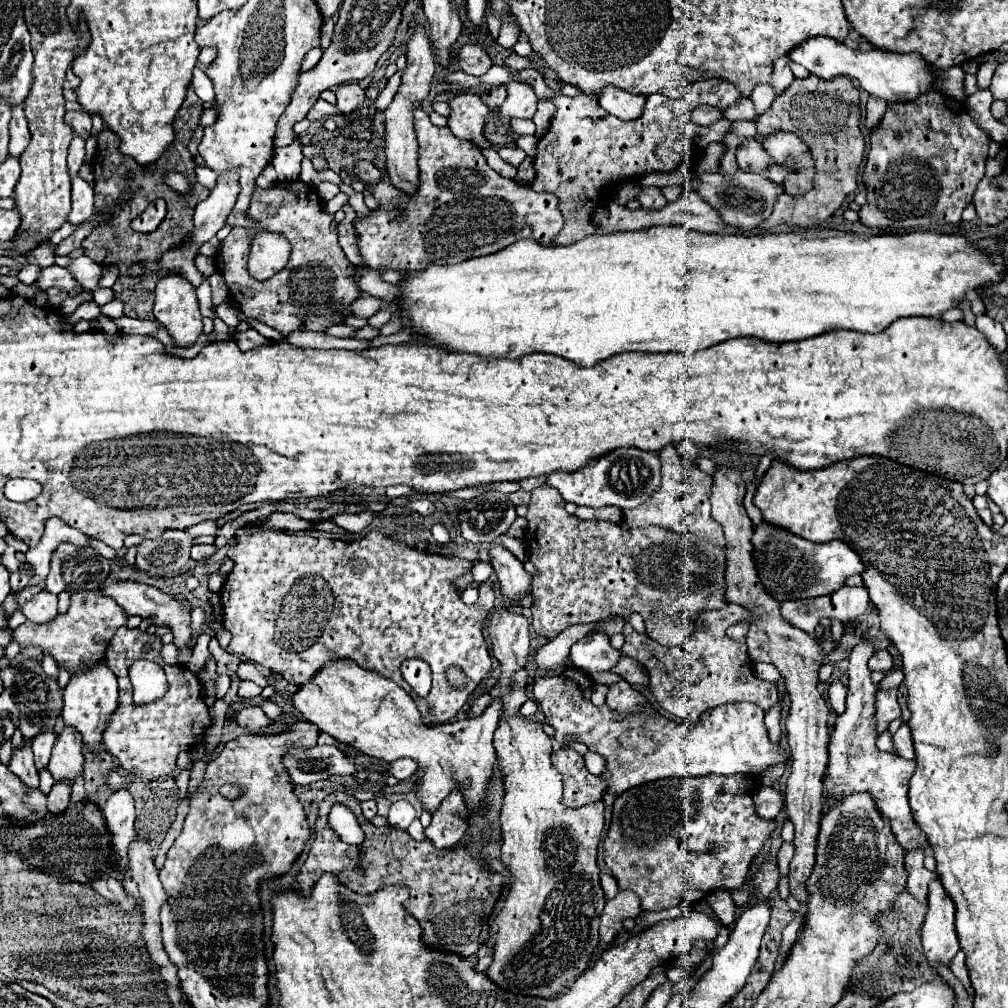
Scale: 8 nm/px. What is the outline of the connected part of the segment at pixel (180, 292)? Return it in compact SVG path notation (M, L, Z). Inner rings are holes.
M179 274L159 280L155 290L153 316L165 326L175 346L193 346L201 336L201 312L195 288Z

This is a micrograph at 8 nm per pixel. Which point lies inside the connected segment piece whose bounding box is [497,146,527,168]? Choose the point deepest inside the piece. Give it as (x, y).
(514, 156)

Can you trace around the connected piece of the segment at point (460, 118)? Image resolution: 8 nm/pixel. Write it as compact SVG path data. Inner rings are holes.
M457 92L451 100L451 114L447 118L447 126L457 138L469 140L477 144L481 150L491 148L491 144L483 136L485 118L489 114L489 108L481 102L481 98L473 92Z

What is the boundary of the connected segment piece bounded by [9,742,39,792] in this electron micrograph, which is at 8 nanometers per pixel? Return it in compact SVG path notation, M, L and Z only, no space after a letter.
M23 742L21 750L13 752L13 760L9 764L9 770L21 778L23 786L27 788L27 792L33 792L39 788L39 774L35 770L33 764L33 752L31 752L31 744Z

